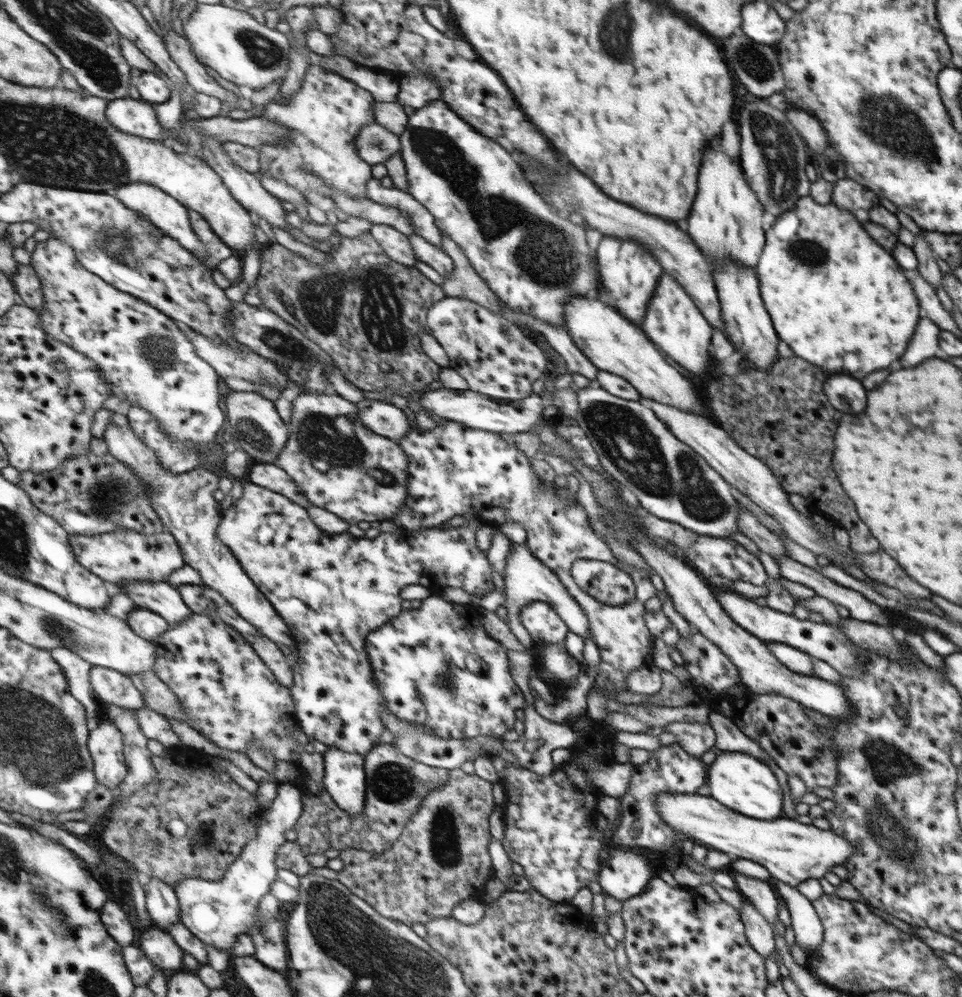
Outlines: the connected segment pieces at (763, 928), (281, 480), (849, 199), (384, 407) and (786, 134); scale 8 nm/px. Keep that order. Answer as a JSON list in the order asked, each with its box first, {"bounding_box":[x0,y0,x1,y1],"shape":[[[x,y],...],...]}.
[{"bounding_box":[740,898,775,958],"shape":[[[742,898],[740,908],[740,920],[744,923],[744,935],[747,937],[748,943],[761,956],[767,958],[775,950],[772,925],[762,918],[744,898]]]},{"bounding_box":[247,463,311,510],"shape":[[[253,463],[247,476],[249,482],[273,489],[288,496],[308,510],[311,504],[298,484],[281,467],[269,463]]]},{"bounding_box":[830,177,879,212],"shape":[[[846,177],[833,183],[830,202],[837,204],[837,208],[845,208],[849,212],[869,210],[871,206],[879,204],[878,196],[874,192]]]},{"bounding_box":[360,399,412,442],"shape":[[[365,399],[360,402],[360,419],[373,432],[397,442],[412,428],[405,412],[385,401]]]},{"bounding_box":[739,99,810,217],"shape":[[[767,99],[753,100],[745,104],[745,108],[739,112],[739,164],[744,168],[744,179],[748,181],[748,187],[757,192],[757,200],[761,200],[763,211],[777,217],[791,210],[795,202],[801,196],[807,196],[810,191],[809,180],[803,172],[807,164],[807,152],[803,140],[799,138],[800,133],[785,118],[785,114],[767,106],[763,100],[768,104]]]}]

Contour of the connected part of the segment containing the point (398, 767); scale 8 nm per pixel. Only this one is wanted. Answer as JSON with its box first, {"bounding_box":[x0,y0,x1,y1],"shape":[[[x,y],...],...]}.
{"bounding_box":[294,743,449,854],"shape":[[[393,743],[378,745],[365,759],[368,792],[366,807],[362,814],[345,812],[334,800],[325,787],[325,755],[309,756],[309,772],[298,787],[303,791],[304,811],[294,829],[296,841],[303,853],[323,854],[327,848],[336,851],[357,849],[369,853],[385,853],[393,848],[396,841],[404,834],[405,827],[420,811],[422,801],[435,789],[443,788],[449,781],[449,769],[423,764],[401,754]]]}

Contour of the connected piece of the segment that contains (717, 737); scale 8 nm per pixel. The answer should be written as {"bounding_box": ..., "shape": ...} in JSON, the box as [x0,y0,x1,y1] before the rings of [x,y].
{"bounding_box":[707,712,771,762],"shape":[[[709,712],[707,724],[714,732],[714,746],[722,752],[743,752],[765,762],[771,759],[757,743],[738,729],[732,720],[719,712]]]}

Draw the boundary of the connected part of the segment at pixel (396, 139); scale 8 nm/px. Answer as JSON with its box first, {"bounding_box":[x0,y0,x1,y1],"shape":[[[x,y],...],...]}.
{"bounding_box":[356,123,402,164],"shape":[[[379,123],[364,126],[364,130],[356,140],[356,145],[360,155],[369,164],[384,164],[402,150],[400,136]]]}

